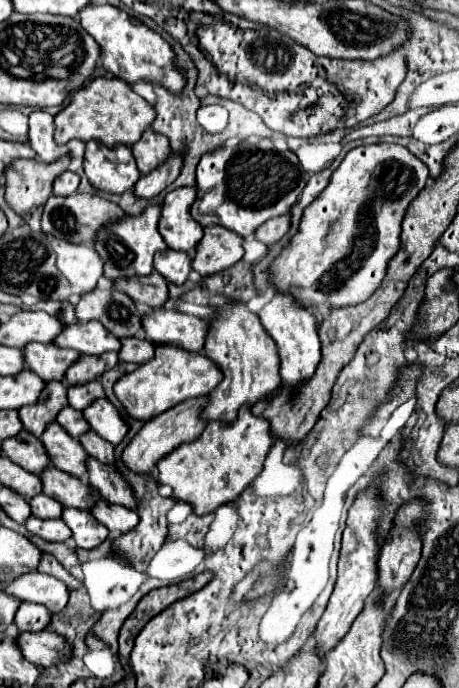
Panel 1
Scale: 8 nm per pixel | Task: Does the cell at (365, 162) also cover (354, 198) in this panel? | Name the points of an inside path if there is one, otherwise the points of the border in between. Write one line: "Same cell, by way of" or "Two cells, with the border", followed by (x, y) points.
Same cell, by way of (354, 181)

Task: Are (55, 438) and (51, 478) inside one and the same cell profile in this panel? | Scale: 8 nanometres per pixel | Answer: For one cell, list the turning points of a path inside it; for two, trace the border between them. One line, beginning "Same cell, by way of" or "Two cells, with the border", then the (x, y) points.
Two cells, with the border (51, 465), (54, 468), (57, 468), (58, 470), (64, 471), (65, 473), (72, 474), (73, 477), (86, 480)

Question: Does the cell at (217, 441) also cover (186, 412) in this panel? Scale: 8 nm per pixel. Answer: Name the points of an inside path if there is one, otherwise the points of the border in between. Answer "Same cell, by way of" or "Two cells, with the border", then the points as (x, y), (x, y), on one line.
Two cells, with the border (159, 462), (164, 456), (176, 450), (178, 446), (196, 440), (204, 431), (207, 423)

